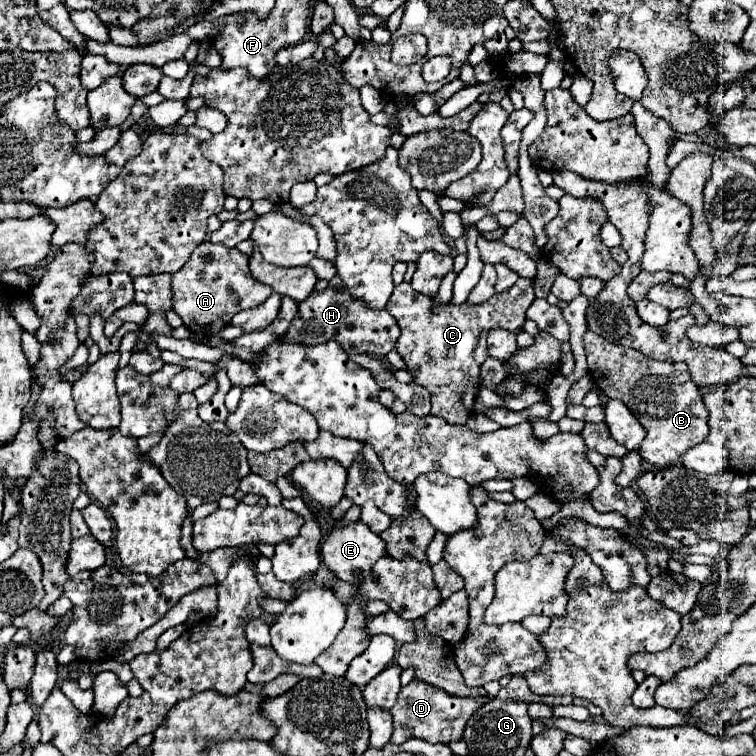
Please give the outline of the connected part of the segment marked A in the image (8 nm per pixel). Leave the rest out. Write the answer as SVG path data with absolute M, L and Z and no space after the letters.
M203 242L195 248L185 266L173 274L173 300L175 312L183 318L185 326L201 336L215 336L231 318L247 308L253 308L273 292L269 286L257 282L247 266L247 256L237 248L213 246Z

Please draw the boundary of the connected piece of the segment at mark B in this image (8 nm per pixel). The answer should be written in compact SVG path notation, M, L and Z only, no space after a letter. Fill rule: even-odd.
M591 330L585 332L583 342L589 374L595 386L609 398L621 400L645 428L647 436L639 446L643 460L657 468L667 468L677 462L683 452L707 438L709 412L701 400L699 386L691 382L685 362L659 362L655 358L647 358L643 352L607 342Z

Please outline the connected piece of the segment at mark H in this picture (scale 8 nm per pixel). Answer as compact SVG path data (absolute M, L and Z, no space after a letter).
M335 276L329 282L325 292L311 294L307 300L299 302L297 318L289 326L283 340L301 342L307 346L315 346L315 344L323 344L327 340L335 340L343 346L343 350L349 356L359 354L359 352L363 352L363 354L367 352L371 356L383 358L395 348L397 338L399 338L399 326L397 326L395 318L391 314L387 314L385 310L373 312L365 304L361 304L359 300L353 300L349 296L349 292L343 288L343 282Z

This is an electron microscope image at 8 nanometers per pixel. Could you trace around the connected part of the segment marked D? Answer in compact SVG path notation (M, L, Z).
M411 680L407 686L401 688L399 698L397 698L395 706L391 708L393 726L395 726L391 742L403 744L409 738L421 738L421 740L435 744L435 742L453 742L457 738L463 738L463 730L465 730L463 726L467 724L467 718L475 710L479 710L487 700L491 700L491 696L479 698L479 700L455 698L431 684L425 684L421 680Z

